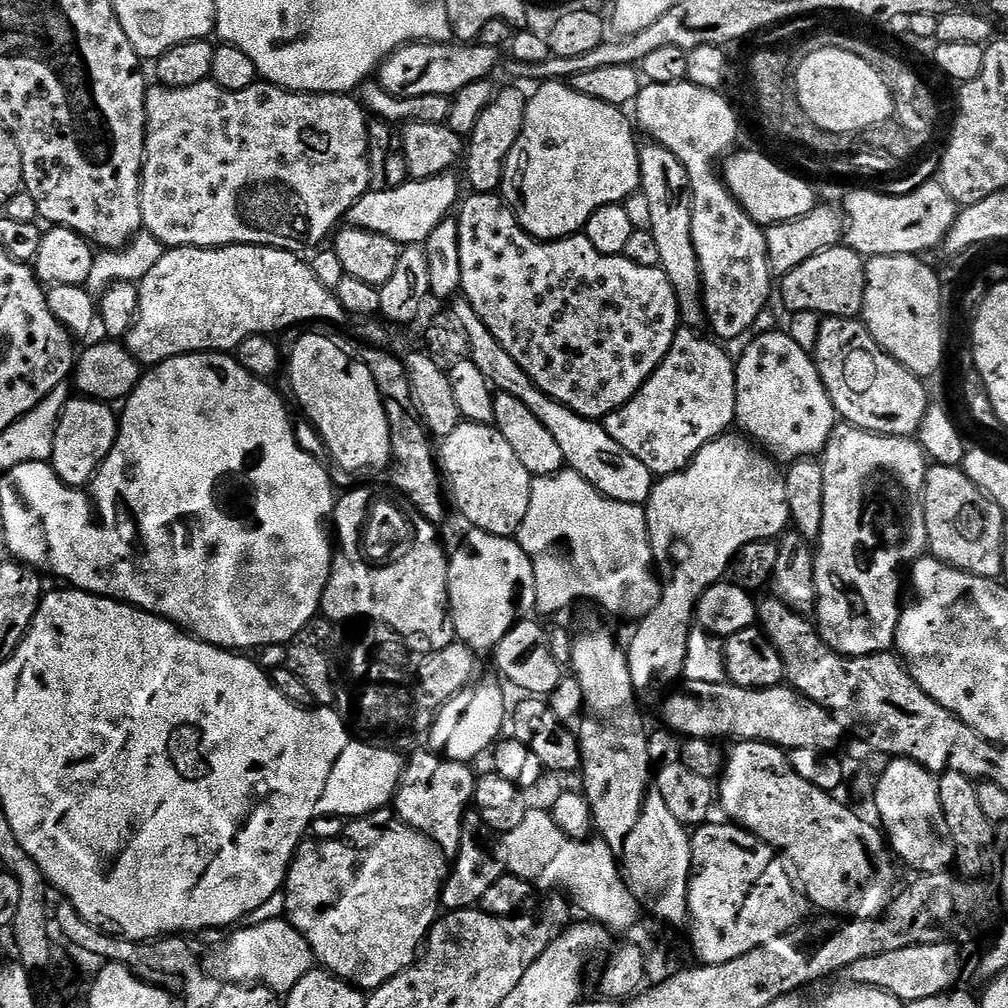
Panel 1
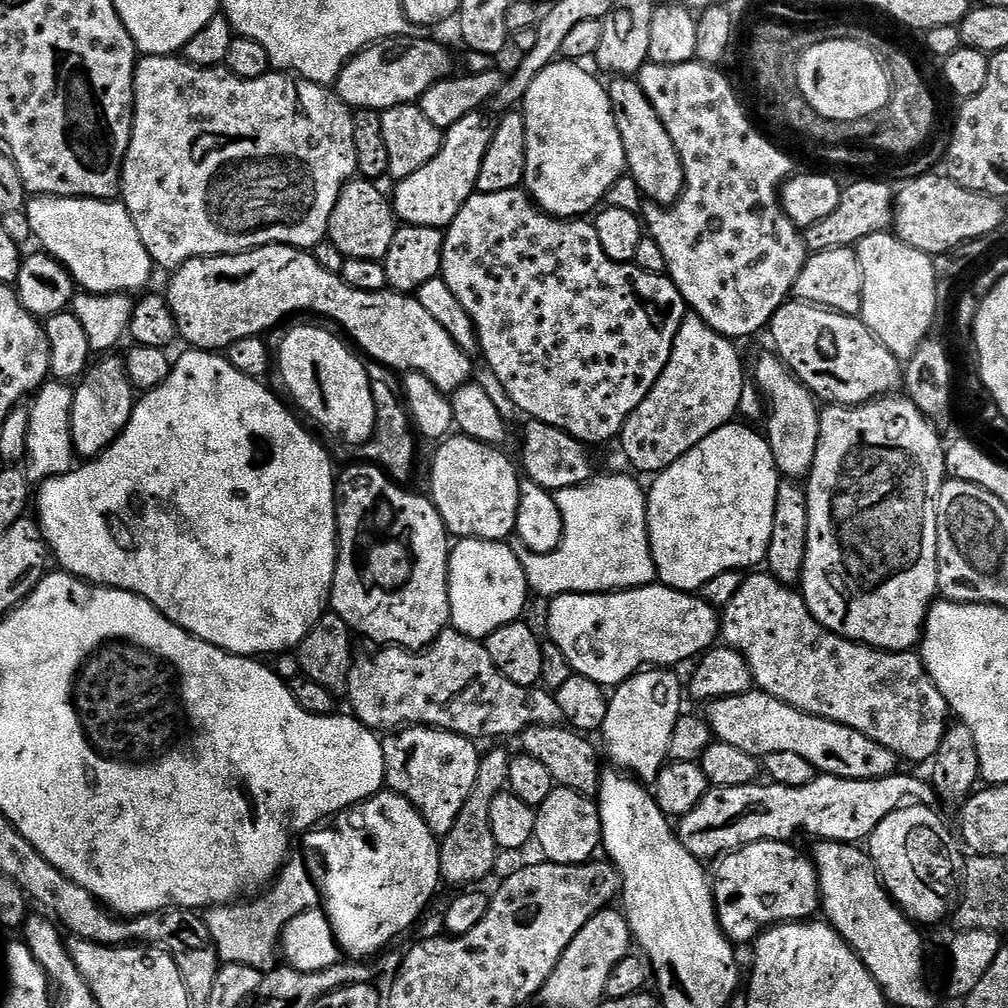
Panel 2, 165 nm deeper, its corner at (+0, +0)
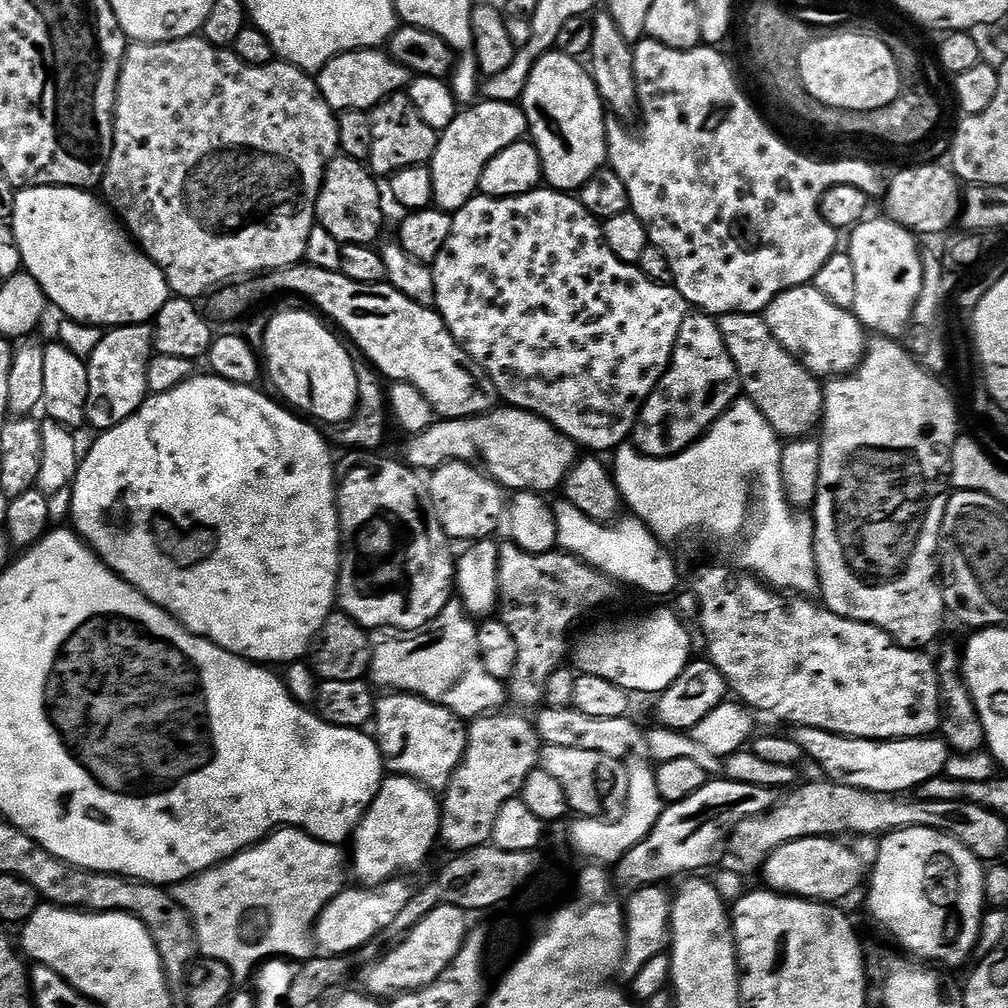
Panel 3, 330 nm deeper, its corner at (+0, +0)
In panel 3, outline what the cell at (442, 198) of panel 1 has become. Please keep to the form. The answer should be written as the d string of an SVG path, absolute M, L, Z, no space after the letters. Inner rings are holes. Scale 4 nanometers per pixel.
M484 100L465 107L454 118L454 122L450 122L448 129L439 133L436 152L430 161L435 207L442 212L454 214L462 206L466 206L466 202L477 195L482 170L486 170L490 158L494 158L494 154L502 154L506 146L523 140L528 135L528 120L519 103Z

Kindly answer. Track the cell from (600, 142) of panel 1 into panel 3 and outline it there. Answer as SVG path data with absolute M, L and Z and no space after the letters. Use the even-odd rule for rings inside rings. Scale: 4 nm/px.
M555 50L547 52L536 63L526 82L522 107L524 117L528 120L531 143L535 144L542 162L543 183L557 192L579 193L580 187L590 182L590 178L594 178L594 174L601 171L608 160L608 124L604 121L606 109L604 99L592 81L592 73L575 56L567 56Z

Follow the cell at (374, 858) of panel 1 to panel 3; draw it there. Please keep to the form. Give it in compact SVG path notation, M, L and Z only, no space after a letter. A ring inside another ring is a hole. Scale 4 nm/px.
M389 775L381 784L374 802L369 806L360 825L352 833L350 841L350 872L360 879L364 886L383 886L389 880L395 880L401 874L408 874L411 868L416 868L432 852L432 847L440 840L440 806L441 801L434 795L432 789L425 784L411 780L409 776Z

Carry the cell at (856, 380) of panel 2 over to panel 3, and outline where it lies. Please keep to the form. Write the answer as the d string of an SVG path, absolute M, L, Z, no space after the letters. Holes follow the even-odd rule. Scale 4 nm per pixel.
M815 286L791 288L778 294L763 313L770 334L804 369L817 378L835 378L856 371L866 351L866 330L856 313L834 306Z

